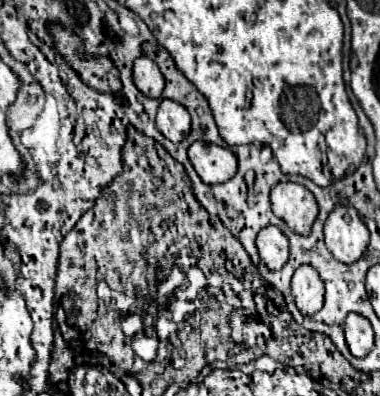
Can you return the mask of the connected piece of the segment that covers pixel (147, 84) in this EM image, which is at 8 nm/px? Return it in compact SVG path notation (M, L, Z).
M140 56L134 60L134 84L150 98L160 98L164 90L164 76L152 58Z

